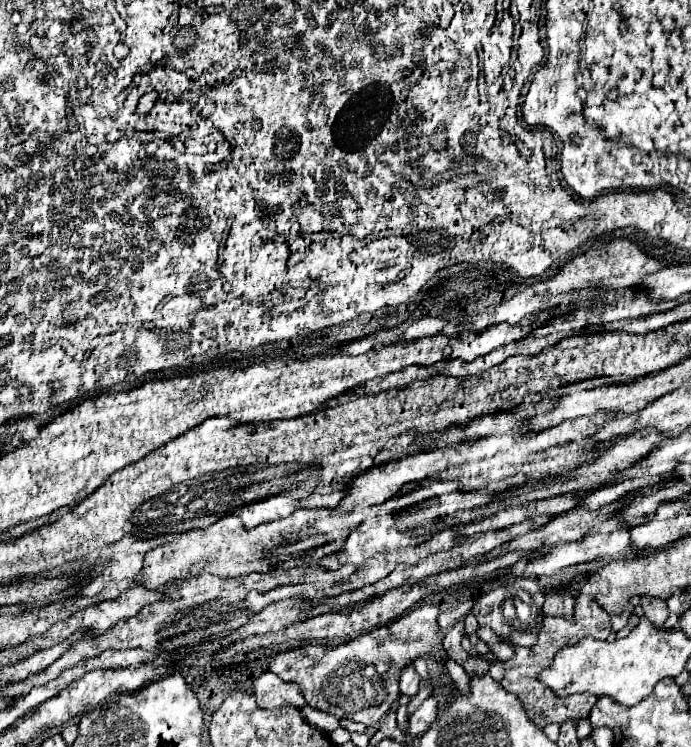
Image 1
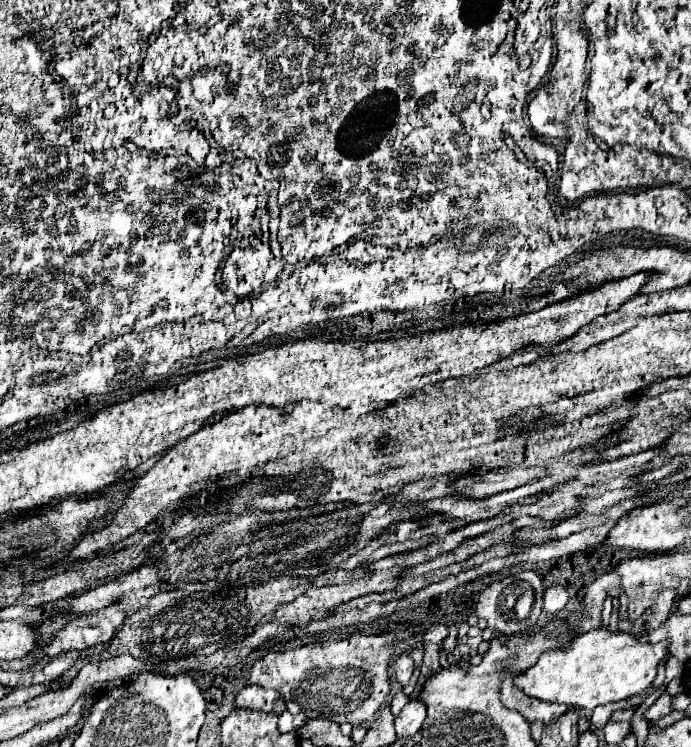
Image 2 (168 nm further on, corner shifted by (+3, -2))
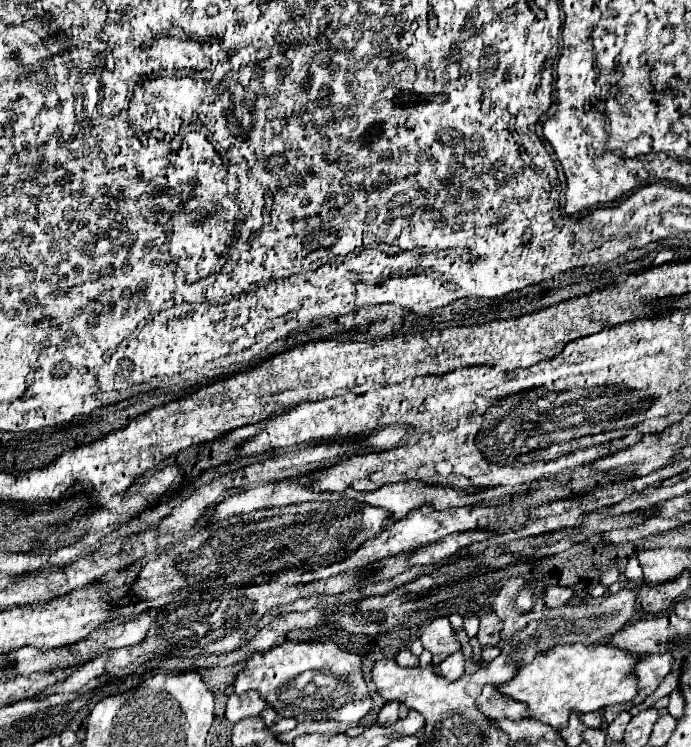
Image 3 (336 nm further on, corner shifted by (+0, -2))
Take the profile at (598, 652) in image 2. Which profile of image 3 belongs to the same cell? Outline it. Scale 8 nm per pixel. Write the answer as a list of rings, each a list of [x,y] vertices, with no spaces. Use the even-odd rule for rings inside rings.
[[[611,644],[555,646],[547,654],[537,654],[533,662],[521,666],[517,676],[503,684],[499,692],[517,702],[525,702],[529,718],[559,730],[567,722],[569,712],[597,712],[609,704],[631,702],[639,692],[639,680],[633,674],[637,662],[639,656]]]

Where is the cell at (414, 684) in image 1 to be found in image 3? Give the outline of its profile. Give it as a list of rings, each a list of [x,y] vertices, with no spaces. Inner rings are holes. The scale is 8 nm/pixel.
[[[403,650],[403,652],[397,654],[395,662],[397,662],[399,666],[403,666],[403,668],[415,668],[415,666],[419,666],[419,656],[411,654],[411,650]]]

